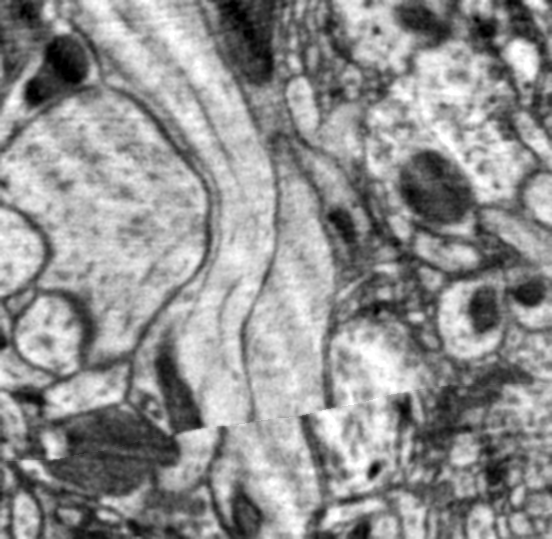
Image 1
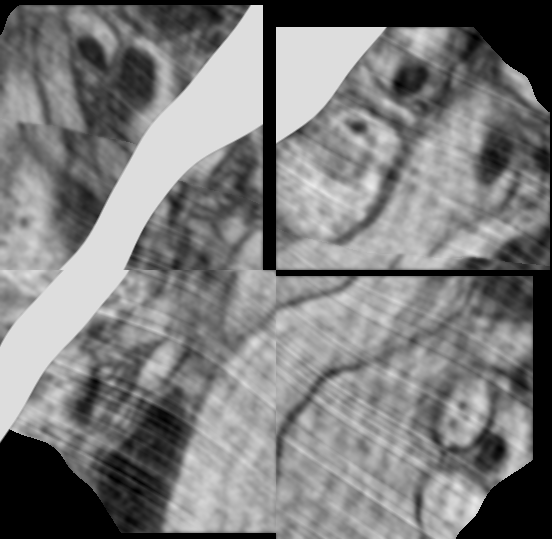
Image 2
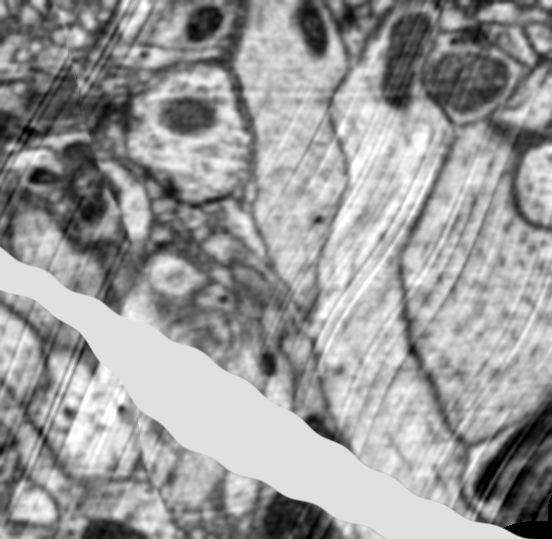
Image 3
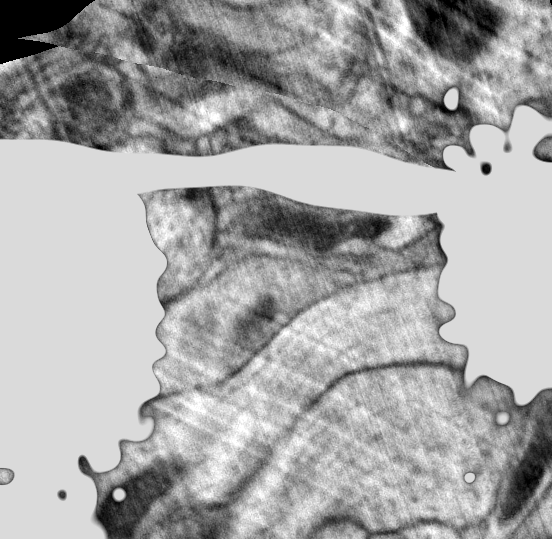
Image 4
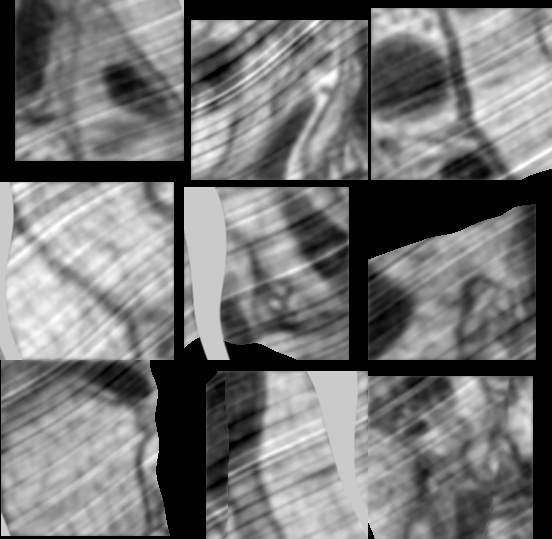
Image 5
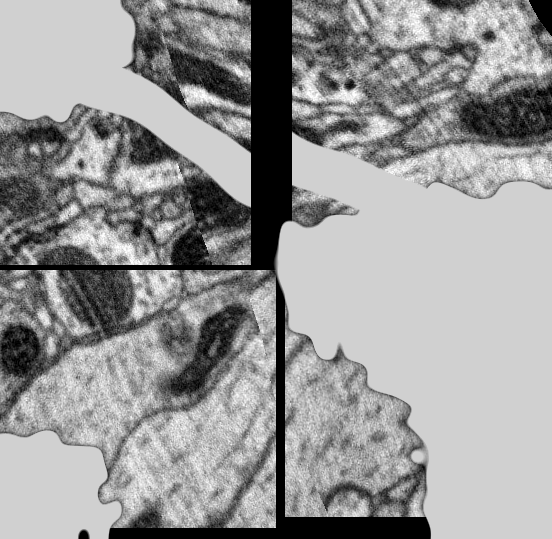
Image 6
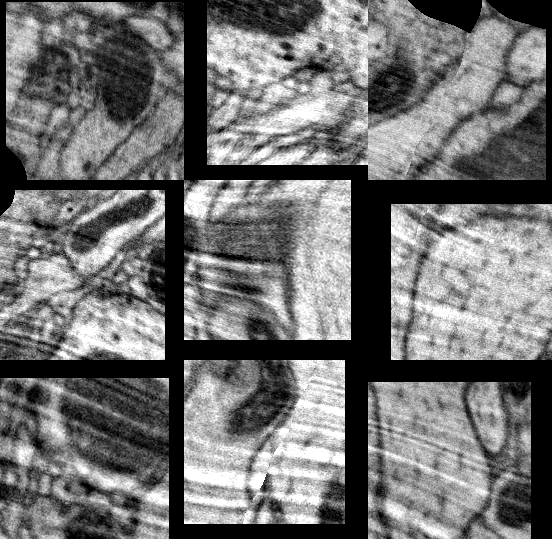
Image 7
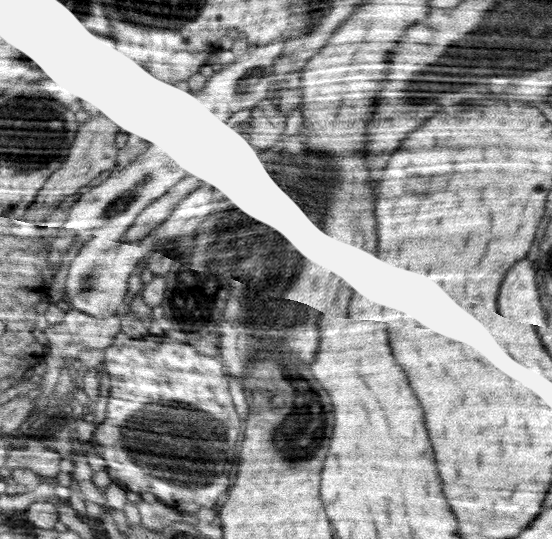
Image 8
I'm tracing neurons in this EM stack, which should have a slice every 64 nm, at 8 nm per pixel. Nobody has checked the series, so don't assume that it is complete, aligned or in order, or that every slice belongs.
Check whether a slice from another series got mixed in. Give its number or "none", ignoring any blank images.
none

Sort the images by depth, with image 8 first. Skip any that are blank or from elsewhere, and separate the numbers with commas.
8, 7, 6, 5, 4, 3, 2, 1

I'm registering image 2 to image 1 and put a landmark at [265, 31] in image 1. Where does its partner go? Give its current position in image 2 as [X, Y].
[129, 449]

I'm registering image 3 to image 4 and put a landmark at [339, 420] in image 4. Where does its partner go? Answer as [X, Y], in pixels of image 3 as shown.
[441, 244]

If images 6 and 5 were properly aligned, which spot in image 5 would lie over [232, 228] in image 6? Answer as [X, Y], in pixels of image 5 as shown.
[56, 27]

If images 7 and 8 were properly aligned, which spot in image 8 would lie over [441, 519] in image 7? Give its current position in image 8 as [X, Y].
[516, 484]

